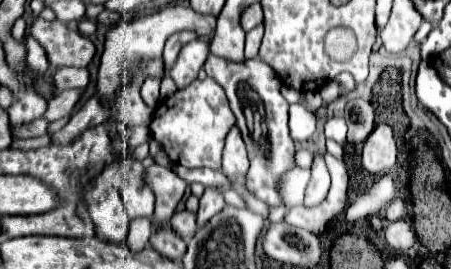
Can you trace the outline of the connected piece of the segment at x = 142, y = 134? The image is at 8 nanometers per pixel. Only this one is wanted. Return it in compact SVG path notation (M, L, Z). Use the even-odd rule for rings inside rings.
M134 127L132 129L132 137L130 137L130 141L126 141L124 145L134 145L134 147L138 147L140 143L146 143L150 139L150 129L148 127Z

